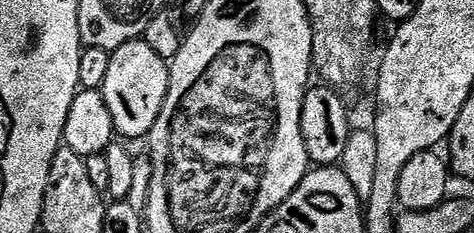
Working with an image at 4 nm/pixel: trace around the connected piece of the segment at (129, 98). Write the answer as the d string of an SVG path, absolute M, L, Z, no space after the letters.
M144 38L132 39L111 52L111 65L103 94L111 109L113 130L122 140L144 140L163 109L169 88L169 63L145 43Z

